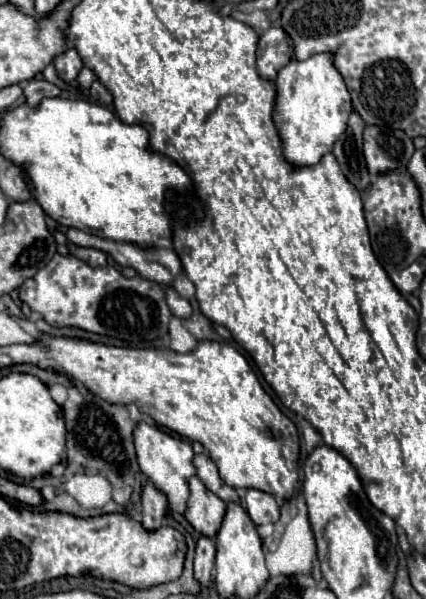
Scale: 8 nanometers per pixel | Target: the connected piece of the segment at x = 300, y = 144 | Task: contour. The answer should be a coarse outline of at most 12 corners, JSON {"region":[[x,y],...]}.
{"region":[[334,54],[276,78],[284,156],[312,166],[344,134],[350,92]]}

